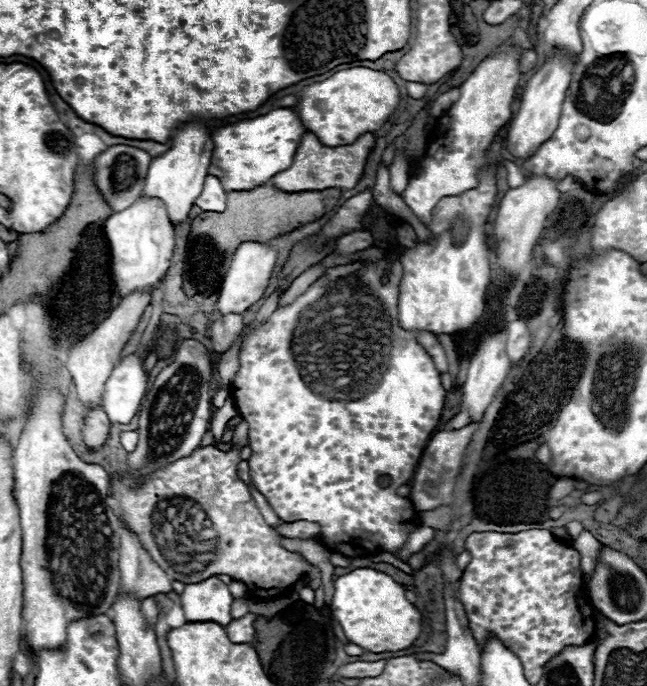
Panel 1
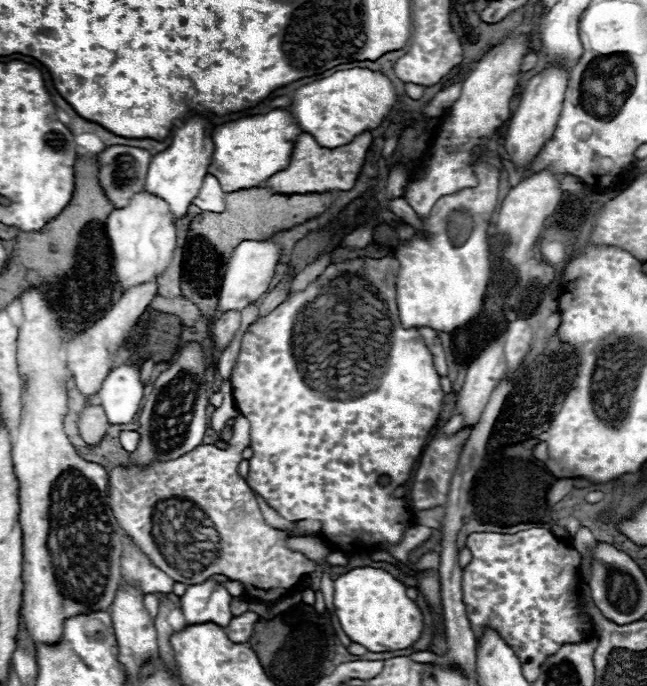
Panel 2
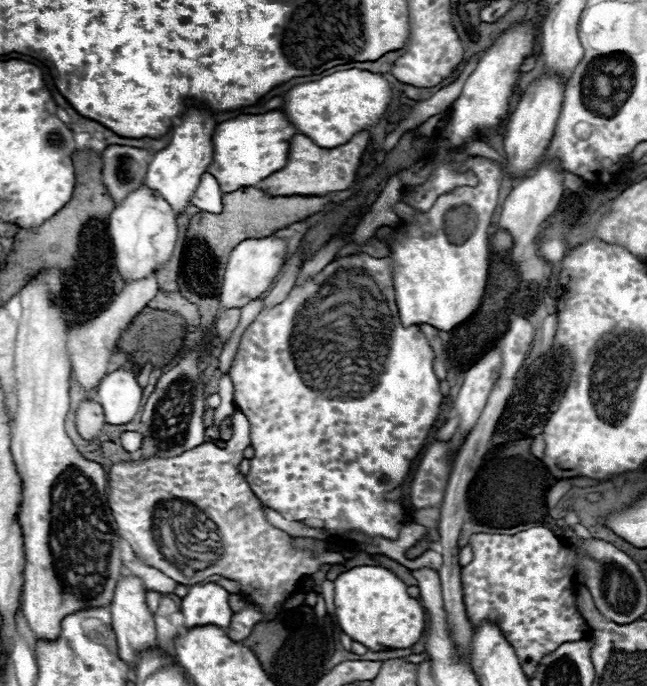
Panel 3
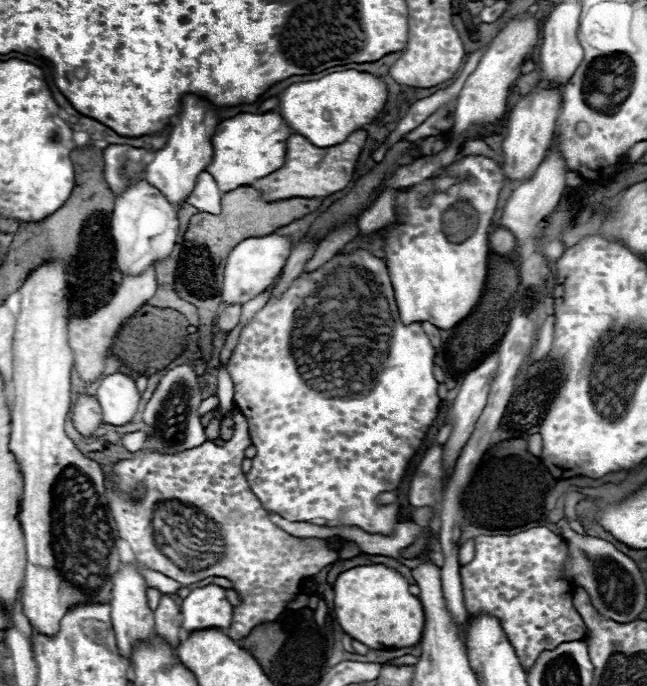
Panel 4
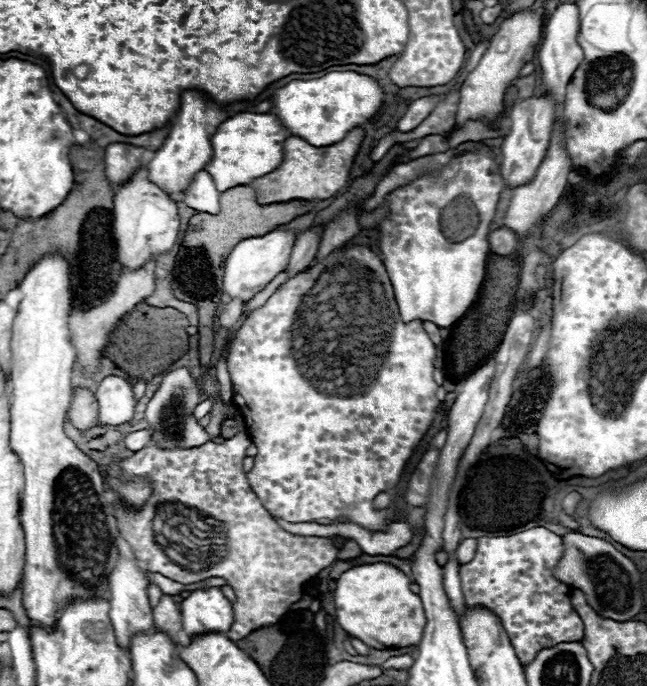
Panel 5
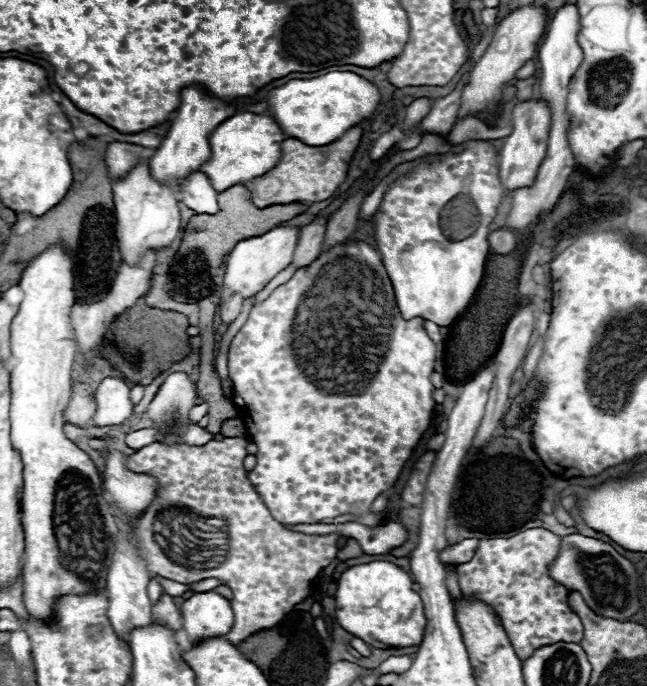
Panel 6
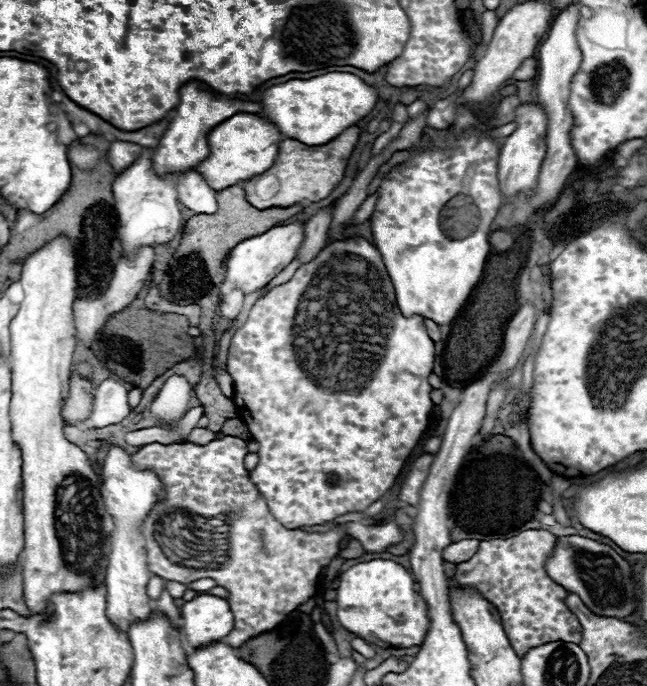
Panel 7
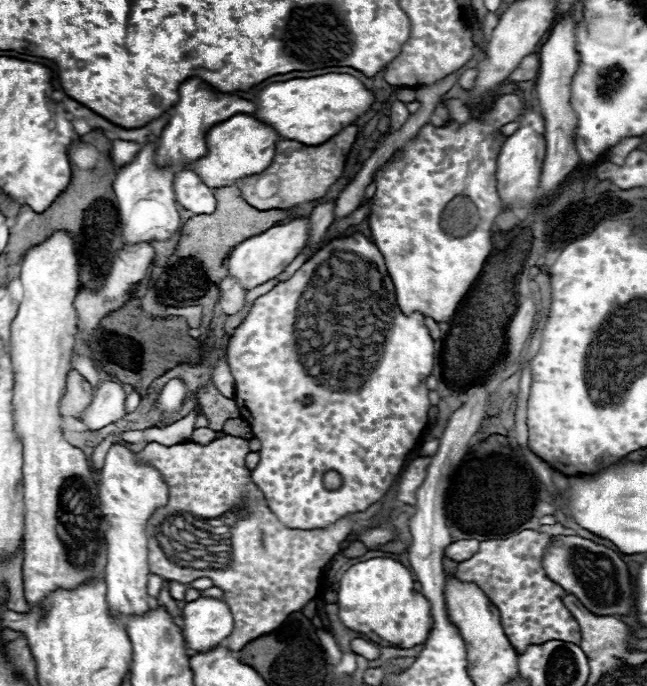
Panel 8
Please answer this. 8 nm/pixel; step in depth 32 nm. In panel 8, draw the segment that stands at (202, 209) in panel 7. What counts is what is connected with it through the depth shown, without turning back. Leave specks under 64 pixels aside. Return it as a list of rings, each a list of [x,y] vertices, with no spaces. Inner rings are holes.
[[[182,170],[174,176],[174,194],[176,202],[194,214],[212,214],[212,210],[216,210],[212,188],[200,182],[200,178],[190,170]]]

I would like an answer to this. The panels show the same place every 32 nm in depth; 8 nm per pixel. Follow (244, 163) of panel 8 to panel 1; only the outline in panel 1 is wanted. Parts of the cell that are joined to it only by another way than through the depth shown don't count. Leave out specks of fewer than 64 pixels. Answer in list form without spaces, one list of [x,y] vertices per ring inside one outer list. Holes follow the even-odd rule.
[[[276,108],[266,116],[226,124],[212,132],[214,154],[208,174],[216,174],[226,192],[252,190],[262,186],[268,182],[268,178],[272,178],[272,174],[288,168],[288,162],[292,162],[292,154],[296,152],[296,142],[300,142],[304,132],[306,130],[300,118],[296,118],[296,114],[288,108]]]

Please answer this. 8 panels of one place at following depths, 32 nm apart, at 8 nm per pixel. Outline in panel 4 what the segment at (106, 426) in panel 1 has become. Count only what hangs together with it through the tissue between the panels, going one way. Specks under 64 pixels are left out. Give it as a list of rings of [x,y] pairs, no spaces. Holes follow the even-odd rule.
[[[80,394],[76,404],[72,406],[70,414],[72,414],[72,422],[74,422],[76,430],[82,436],[92,434],[102,424],[100,422],[100,406],[98,406],[96,398],[90,394]]]

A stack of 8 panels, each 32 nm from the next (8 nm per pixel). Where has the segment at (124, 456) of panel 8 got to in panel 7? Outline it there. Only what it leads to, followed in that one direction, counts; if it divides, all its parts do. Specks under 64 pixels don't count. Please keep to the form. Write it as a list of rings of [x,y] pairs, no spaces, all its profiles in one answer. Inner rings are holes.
[[[112,446],[108,450],[108,456],[104,460],[102,472],[100,472],[100,496],[104,500],[106,512],[114,520],[114,530],[108,534],[110,540],[110,558],[108,558],[108,570],[106,570],[106,600],[108,600],[108,618],[116,622],[118,628],[124,632],[128,626],[140,618],[148,618],[152,612],[152,600],[146,594],[146,584],[150,580],[150,570],[146,564],[146,550],[144,550],[144,536],[142,536],[142,524],[156,502],[164,500],[166,490],[160,482],[158,474],[152,470],[140,470],[132,466],[132,456]]]

